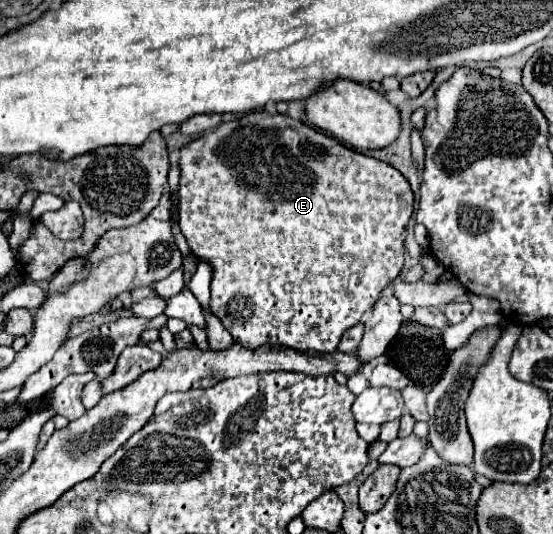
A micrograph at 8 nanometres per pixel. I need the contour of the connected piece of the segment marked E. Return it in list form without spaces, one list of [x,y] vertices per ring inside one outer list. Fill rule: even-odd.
[[[265,109],[249,113],[241,119],[221,123],[215,131],[191,141],[181,149],[181,183],[179,183],[179,227],[187,237],[193,255],[205,257],[213,265],[211,283],[211,311],[221,319],[223,327],[231,333],[233,341],[243,347],[261,347],[265,343],[295,347],[299,351],[335,353],[347,327],[357,325],[363,313],[373,307],[381,289],[389,285],[403,267],[403,231],[413,215],[413,191],[407,179],[391,165],[367,157],[339,143],[337,139],[315,131],[303,121],[295,121],[289,115],[271,115]]]

